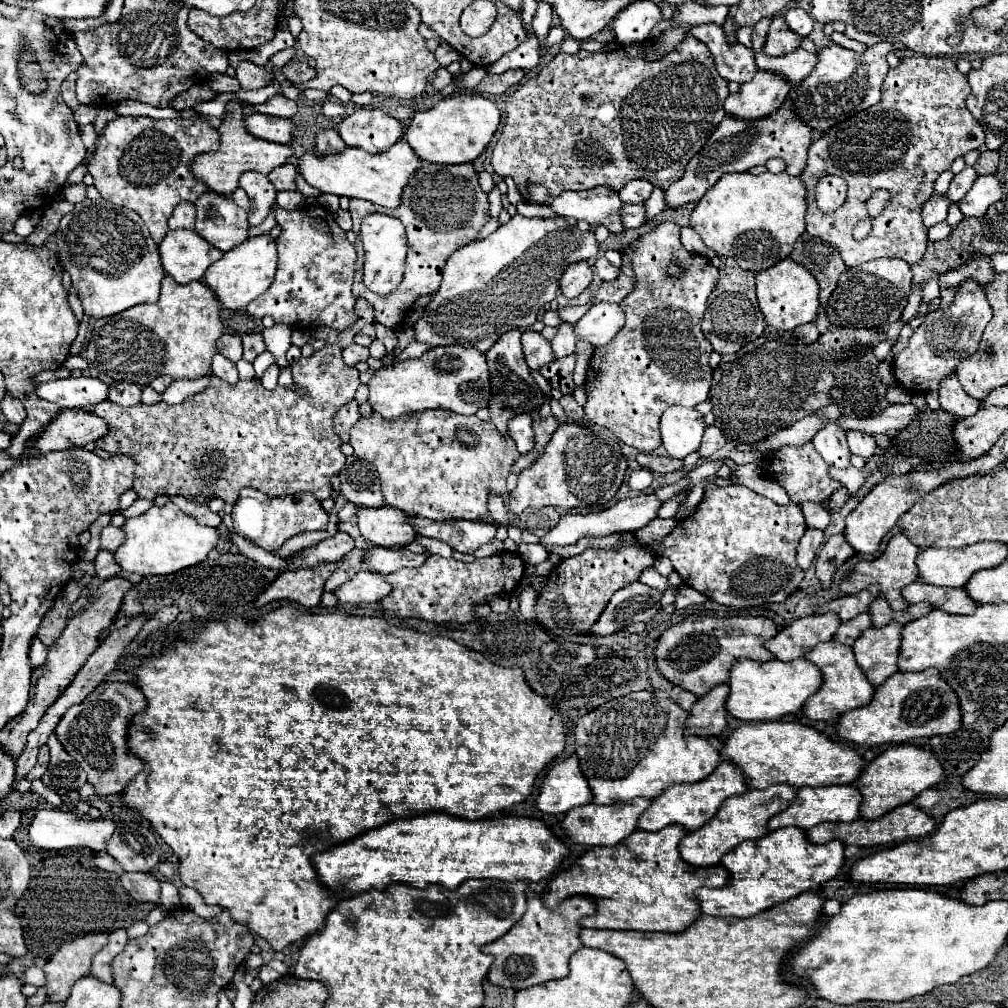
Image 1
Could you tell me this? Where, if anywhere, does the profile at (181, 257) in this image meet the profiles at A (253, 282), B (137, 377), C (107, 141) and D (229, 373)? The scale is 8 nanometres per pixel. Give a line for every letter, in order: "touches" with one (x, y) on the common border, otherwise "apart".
A: touches (211, 264)
B: touches (180, 282)
C: touches (163, 237)
D: apart

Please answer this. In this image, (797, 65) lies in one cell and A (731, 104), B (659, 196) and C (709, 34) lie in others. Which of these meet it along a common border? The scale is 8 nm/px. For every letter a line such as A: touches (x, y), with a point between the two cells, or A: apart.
A: touches (778, 73)
B: apart
C: touches (755, 61)

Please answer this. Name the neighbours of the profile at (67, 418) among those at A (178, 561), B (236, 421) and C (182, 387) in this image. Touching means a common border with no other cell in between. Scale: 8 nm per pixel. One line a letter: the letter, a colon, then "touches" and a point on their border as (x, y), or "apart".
A: apart
B: touches (104, 424)
C: apart

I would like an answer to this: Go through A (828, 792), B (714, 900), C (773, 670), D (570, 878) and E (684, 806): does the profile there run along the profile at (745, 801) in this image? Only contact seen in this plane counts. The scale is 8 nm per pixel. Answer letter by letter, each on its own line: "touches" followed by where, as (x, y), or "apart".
A: touches (782, 810)
B: touches (742, 842)
C: apart
D: touches (690, 862)
E: touches (719, 809)

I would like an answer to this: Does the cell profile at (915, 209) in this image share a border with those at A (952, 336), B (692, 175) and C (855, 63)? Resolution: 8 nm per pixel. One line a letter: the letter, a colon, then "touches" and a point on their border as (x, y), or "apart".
A: apart
B: touches (806, 158)
C: touches (864, 108)

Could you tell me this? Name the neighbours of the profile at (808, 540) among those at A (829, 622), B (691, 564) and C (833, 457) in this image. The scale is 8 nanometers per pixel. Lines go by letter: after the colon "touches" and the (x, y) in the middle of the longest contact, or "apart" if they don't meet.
A: apart
B: touches (795, 553)
C: apart

